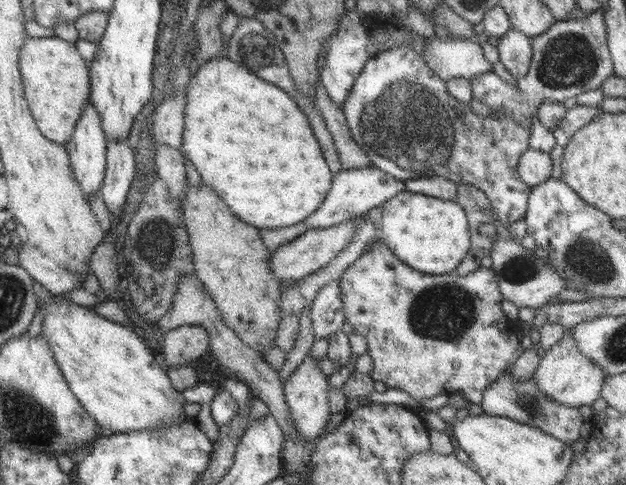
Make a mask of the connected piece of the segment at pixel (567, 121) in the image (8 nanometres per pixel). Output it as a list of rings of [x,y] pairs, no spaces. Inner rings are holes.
[[[576,103],[575,107],[565,110],[565,116],[552,131],[556,144],[562,148],[566,147],[566,143],[570,141],[570,136],[575,131],[578,131],[580,126],[586,125],[602,112],[603,110],[600,106],[588,107],[581,106],[578,103]]]

